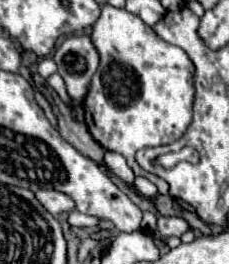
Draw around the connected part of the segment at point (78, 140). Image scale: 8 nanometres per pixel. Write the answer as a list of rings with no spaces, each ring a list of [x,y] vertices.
[[[56,116],[56,118],[58,118],[58,132],[68,144],[72,144],[80,154],[94,160],[96,164],[104,164],[106,150],[92,138],[92,134],[88,134],[84,122],[76,122],[74,116]]]

